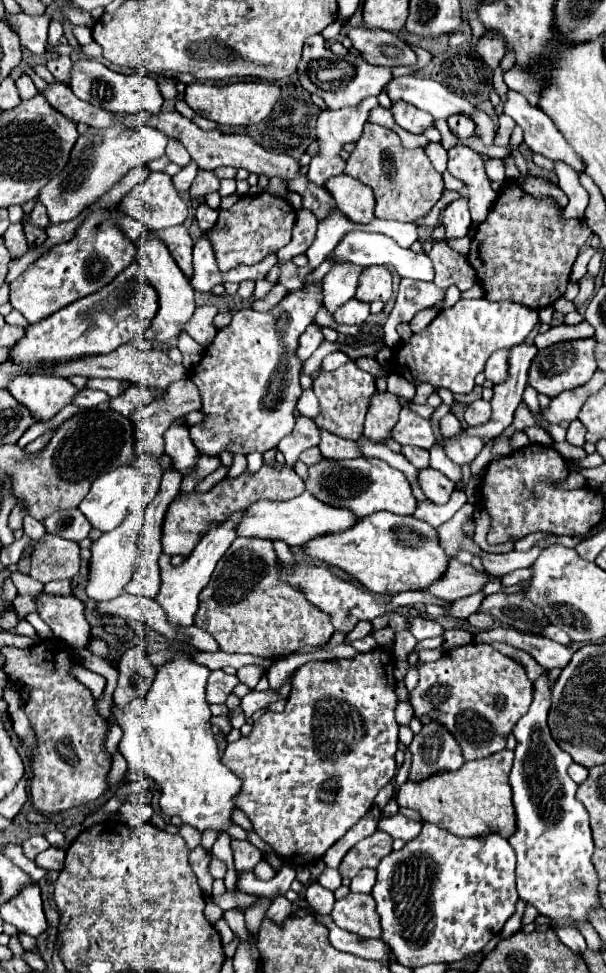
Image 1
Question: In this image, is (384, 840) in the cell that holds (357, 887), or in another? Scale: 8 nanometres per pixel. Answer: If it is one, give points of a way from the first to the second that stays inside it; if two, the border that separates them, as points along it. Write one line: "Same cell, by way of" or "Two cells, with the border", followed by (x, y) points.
Two cells, with the border (352, 880), (356, 875), (358, 875), (358, 873), (362, 869), (372, 868), (377, 870)

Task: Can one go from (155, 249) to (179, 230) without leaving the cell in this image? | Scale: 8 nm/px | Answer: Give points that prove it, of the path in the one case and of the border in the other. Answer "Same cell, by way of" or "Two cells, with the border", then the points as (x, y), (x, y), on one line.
Two cells, with the border (151, 232), (152, 235), (159, 237), (164, 242), (170, 255), (178, 264), (180, 271), (191, 280)

